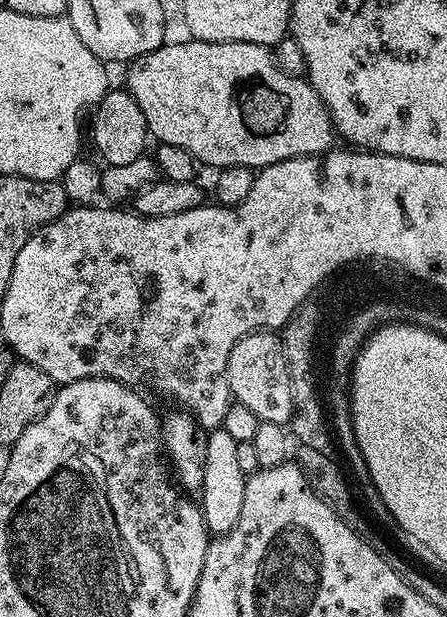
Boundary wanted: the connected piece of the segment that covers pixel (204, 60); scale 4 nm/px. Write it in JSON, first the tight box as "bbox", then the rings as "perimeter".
{"bbox":[126,38,334,169],"perimeter":[[[185,38],[185,43],[165,42],[163,47],[154,49],[145,55],[139,55],[138,58],[131,60],[128,71],[128,83],[126,89],[138,101],[138,109],[142,109],[142,113],[148,122],[149,136],[157,144],[165,143],[166,145],[178,145],[178,149],[186,149],[186,153],[190,153],[196,158],[197,164],[204,163],[211,169],[219,169],[221,167],[250,167],[259,169],[261,167],[269,167],[275,163],[281,163],[287,159],[294,157],[302,157],[303,155],[322,155],[325,151],[333,150],[334,128],[332,126],[332,118],[326,109],[326,105],[318,97],[318,93],[312,88],[307,78],[291,75],[290,73],[282,73],[282,69],[278,69],[273,52],[269,48],[263,47],[261,43],[211,43],[210,41],[202,41],[201,39]]]}

